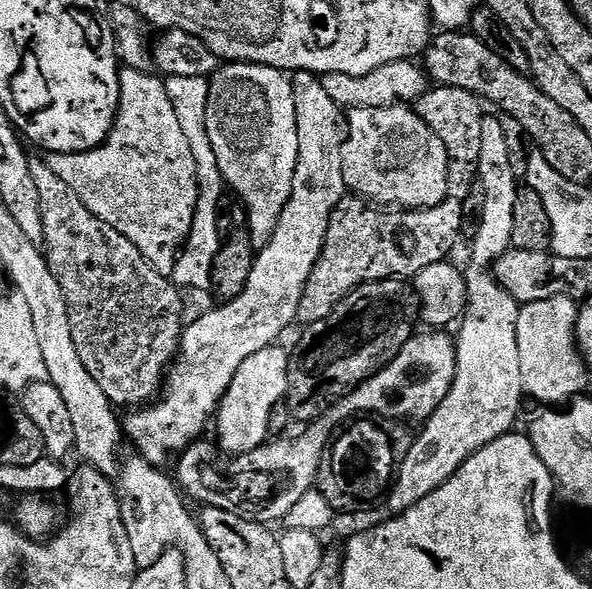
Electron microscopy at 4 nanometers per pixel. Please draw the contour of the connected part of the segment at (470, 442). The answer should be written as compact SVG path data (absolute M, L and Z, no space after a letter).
M490 114L483 115L482 125L480 126L480 162L478 163L478 178L477 183L484 186L484 214L480 218L480 222L476 225L478 232L474 236L474 249L470 252L470 269L465 269L464 275L466 278L466 310L460 321L462 329L456 332L456 347L458 350L458 361L456 362L456 378L452 382L452 386L448 390L448 394L444 398L444 402L440 402L440 406L435 412L430 415L429 420L421 425L422 433L413 437L411 446L406 451L405 456L401 457L399 468L396 468L396 475L394 483L390 490L388 497L388 508L391 508L391 513L397 514L400 512L407 512L412 506L416 506L416 502L420 502L424 498L428 498L428 494L432 494L432 490L436 490L440 486L444 486L444 482L448 482L448 478L452 478L456 474L456 470L460 470L460 466L464 466L464 462L468 462L468 458L473 452L478 452L484 446L488 446L496 438L507 435L511 431L510 428L518 420L518 411L522 408L522 398L524 399L524 391L522 385L522 378L520 374L520 357L517 349L517 316L520 309L518 301L513 300L512 297L500 287L497 280L494 279L492 265L495 264L505 252L510 251L512 245L510 239L512 238L512 213L516 210L516 194L520 187L519 177L514 175L512 170L512 158L508 155L508 134L504 134L504 126L501 119L495 118L493 120Z

